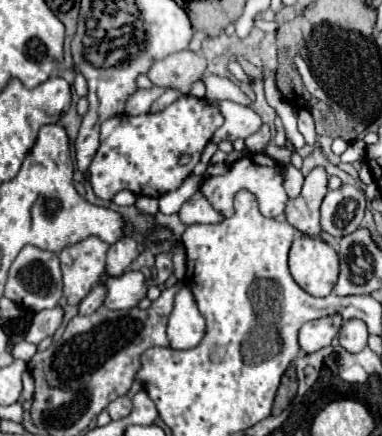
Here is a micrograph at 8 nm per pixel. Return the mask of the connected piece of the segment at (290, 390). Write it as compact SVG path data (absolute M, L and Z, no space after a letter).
M291 365L281 377L281 385L273 403L273 415L279 415L279 411L283 411L291 403L295 393L297 393L297 375L295 375L295 367Z

